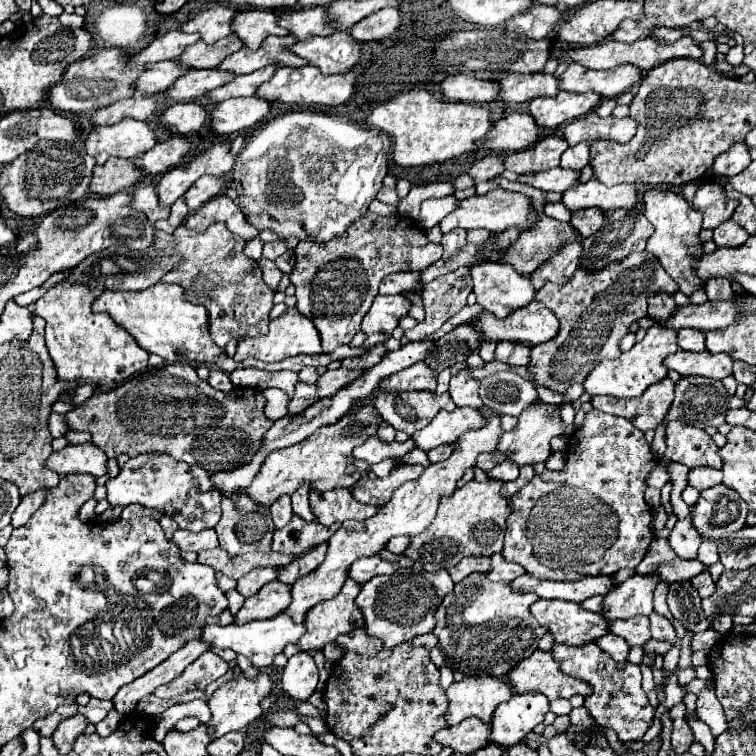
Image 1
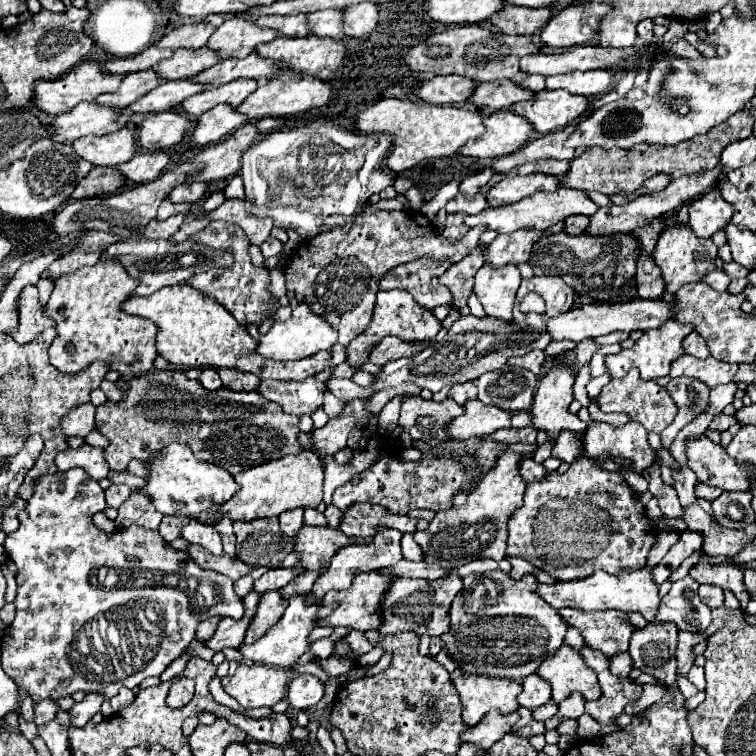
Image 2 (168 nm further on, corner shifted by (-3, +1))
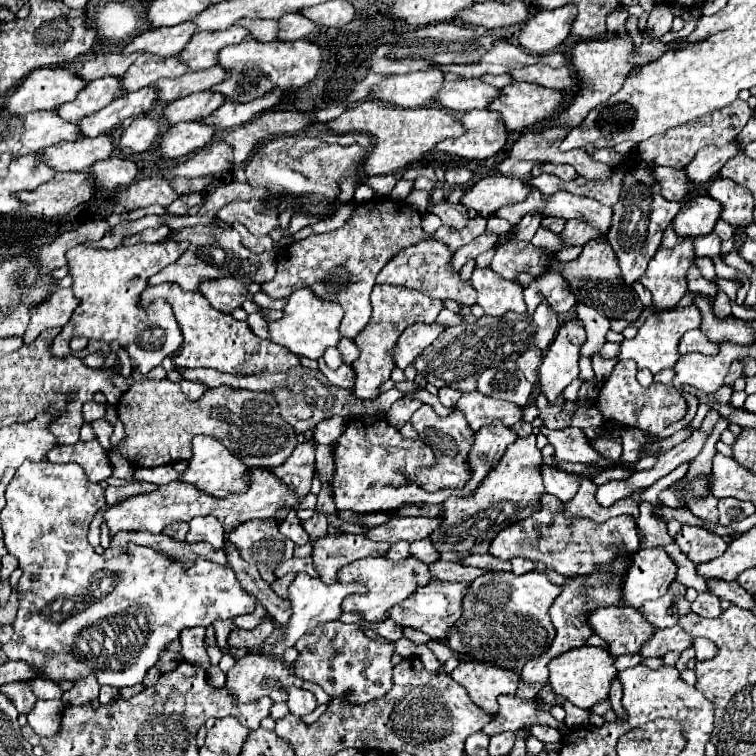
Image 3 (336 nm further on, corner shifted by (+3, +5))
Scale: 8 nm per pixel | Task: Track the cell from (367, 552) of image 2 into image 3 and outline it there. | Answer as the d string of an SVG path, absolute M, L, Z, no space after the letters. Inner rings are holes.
M396 542L392 546L392 552L388 554L392 560L404 560L410 556L410 544L408 542Z

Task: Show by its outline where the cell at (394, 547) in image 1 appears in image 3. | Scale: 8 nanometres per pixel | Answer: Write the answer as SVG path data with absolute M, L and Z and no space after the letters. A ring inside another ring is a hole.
M430 540L414 542L414 544L410 544L410 548L412 548L412 556L418 556L418 558L420 558L422 562L426 562L426 564L434 564L436 560L440 560L440 556L438 556L438 552L434 550L434 546L432 546Z

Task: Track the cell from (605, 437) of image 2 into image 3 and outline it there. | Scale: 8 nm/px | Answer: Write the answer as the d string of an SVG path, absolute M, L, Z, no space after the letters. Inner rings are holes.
M554 496L554 506L544 506L532 518L504 528L488 548L488 554L510 560L514 556L542 562L546 568L566 576L566 574L588 574L594 566L602 566L614 558L612 544L624 544L626 550L636 552L640 548L640 538L636 532L636 522L632 516L610 518L604 524L596 524L588 518L566 518L562 512L562 502Z

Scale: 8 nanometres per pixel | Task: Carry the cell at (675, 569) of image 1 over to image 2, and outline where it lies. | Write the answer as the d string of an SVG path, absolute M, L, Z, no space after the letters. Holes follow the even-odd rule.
M700 560L696 566L690 568L690 576L700 582L700 584L716 584L724 590L732 590L736 598L740 600L740 606L746 608L748 604L748 594L744 590L742 582L742 568L734 566L732 562L722 562L722 564L712 564L706 560Z

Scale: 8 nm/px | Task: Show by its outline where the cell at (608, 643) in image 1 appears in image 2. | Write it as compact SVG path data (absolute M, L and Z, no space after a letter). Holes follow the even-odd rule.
M624 652L624 654L616 654L616 658L610 660L610 672L614 676L628 676L632 672L632 656L630 652Z

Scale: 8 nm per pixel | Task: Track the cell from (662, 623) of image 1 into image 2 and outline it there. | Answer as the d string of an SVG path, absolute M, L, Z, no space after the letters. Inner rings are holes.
M646 568L618 574L618 576L596 570L594 574L590 574L588 578L582 578L582 580L554 582L552 584L552 606L554 608L572 606L578 610L604 610L604 608L616 608L622 612L638 610L650 622L658 612L660 600L658 600L658 586L652 582L650 570L646 570Z

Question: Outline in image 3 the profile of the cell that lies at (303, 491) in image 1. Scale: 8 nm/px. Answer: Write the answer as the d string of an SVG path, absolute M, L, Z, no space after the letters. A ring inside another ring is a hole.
M314 514L312 518L304 520L302 526L304 526L304 530L310 534L310 538L322 538L322 536L326 536L328 520L326 520L324 514Z

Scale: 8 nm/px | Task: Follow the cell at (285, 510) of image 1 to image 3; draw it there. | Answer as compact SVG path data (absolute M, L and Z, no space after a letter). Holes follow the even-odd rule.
M292 510L292 512L286 516L286 522L282 522L280 532L282 532L288 540L296 542L298 546L302 546L302 544L308 544L308 542L310 542L310 536L302 530L300 520L296 518L296 510Z

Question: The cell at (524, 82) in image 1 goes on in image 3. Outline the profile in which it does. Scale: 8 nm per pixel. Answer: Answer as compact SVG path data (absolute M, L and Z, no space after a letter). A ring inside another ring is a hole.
M478 78L470 80L444 80L442 90L436 94L436 104L456 110L468 112L474 108L486 108L494 98L498 98L500 90L480 82Z

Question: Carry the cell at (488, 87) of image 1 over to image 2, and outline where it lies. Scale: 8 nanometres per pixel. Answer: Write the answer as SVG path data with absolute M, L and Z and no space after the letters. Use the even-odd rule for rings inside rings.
M434 76L422 82L416 94L430 104L464 104L474 90L476 82L466 76Z

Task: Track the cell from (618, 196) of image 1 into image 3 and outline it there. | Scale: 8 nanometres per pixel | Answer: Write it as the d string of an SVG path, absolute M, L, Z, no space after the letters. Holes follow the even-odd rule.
M656 166L654 174L662 186L662 194L666 200L682 202L692 192L692 180L688 178L686 170L674 170L666 166Z

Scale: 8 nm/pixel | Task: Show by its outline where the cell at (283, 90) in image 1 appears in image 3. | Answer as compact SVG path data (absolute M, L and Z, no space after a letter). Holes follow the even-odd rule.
M274 90L254 102L246 102L246 104L238 104L238 102L224 102L224 106L220 106L214 114L210 114L208 118L204 118L204 122L208 126L214 128L234 128L234 126L242 126L246 122L250 122L254 116L258 116L262 110L270 110L274 108L282 98L280 90Z

